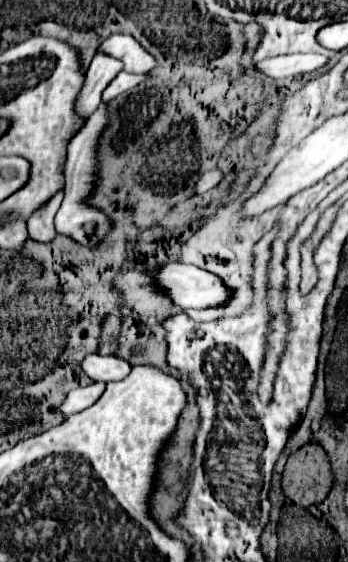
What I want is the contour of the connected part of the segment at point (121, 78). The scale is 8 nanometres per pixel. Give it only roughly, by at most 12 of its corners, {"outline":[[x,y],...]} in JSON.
{"outline":[[121,74],[109,84],[101,98],[111,100],[131,90],[143,74]]}

